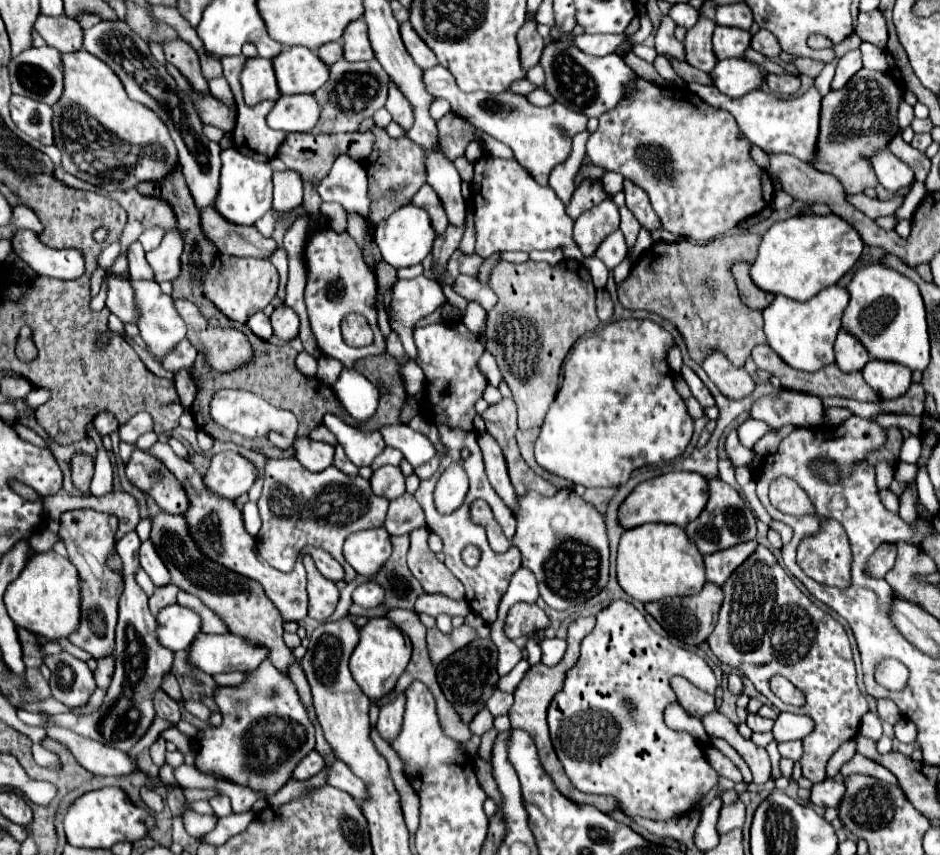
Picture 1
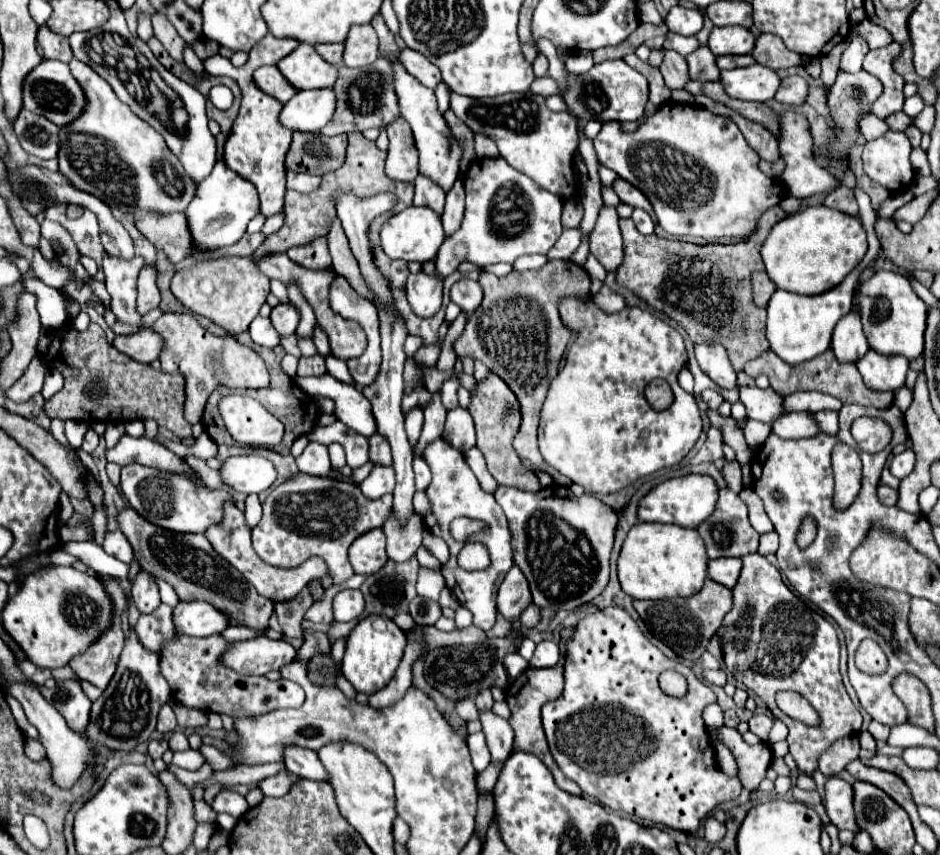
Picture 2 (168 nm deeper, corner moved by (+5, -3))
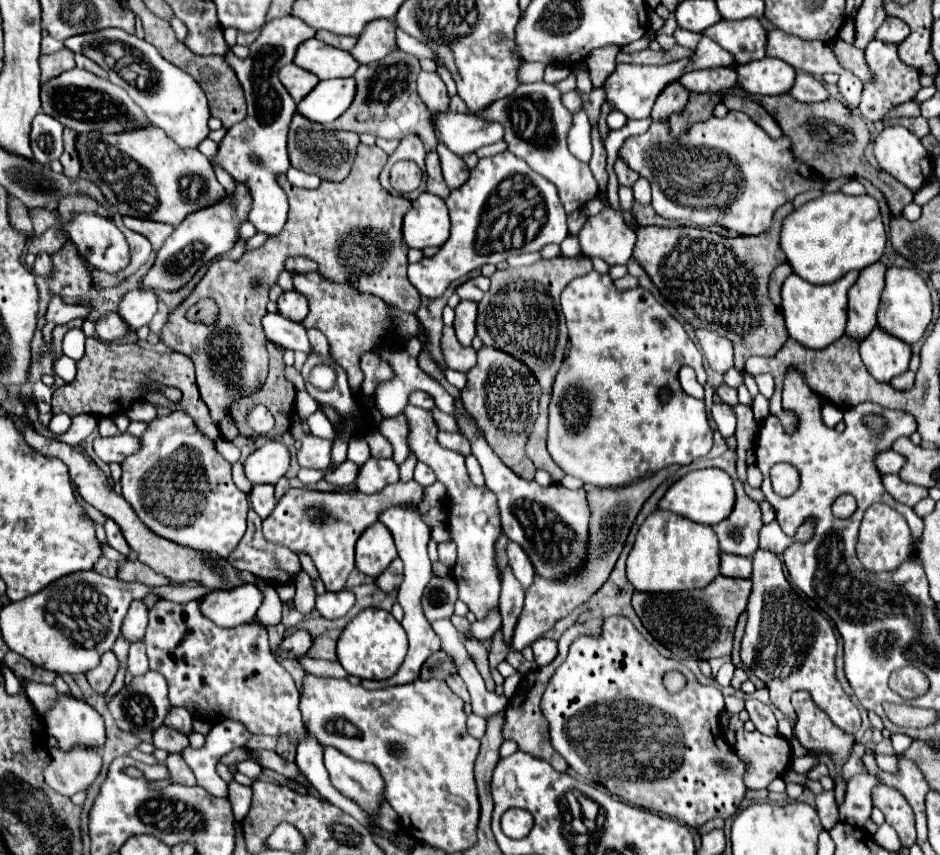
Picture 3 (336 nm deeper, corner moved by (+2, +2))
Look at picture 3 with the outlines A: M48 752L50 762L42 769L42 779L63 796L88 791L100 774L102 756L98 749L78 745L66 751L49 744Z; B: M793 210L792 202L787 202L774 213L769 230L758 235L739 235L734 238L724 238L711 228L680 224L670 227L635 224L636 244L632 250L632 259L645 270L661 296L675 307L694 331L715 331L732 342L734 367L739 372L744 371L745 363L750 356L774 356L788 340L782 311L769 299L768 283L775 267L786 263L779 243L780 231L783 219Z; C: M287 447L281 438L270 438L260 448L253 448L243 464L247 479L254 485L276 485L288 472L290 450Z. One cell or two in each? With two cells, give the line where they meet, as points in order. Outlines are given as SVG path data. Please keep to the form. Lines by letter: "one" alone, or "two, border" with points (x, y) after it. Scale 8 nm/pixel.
A: one
B: one
C: one

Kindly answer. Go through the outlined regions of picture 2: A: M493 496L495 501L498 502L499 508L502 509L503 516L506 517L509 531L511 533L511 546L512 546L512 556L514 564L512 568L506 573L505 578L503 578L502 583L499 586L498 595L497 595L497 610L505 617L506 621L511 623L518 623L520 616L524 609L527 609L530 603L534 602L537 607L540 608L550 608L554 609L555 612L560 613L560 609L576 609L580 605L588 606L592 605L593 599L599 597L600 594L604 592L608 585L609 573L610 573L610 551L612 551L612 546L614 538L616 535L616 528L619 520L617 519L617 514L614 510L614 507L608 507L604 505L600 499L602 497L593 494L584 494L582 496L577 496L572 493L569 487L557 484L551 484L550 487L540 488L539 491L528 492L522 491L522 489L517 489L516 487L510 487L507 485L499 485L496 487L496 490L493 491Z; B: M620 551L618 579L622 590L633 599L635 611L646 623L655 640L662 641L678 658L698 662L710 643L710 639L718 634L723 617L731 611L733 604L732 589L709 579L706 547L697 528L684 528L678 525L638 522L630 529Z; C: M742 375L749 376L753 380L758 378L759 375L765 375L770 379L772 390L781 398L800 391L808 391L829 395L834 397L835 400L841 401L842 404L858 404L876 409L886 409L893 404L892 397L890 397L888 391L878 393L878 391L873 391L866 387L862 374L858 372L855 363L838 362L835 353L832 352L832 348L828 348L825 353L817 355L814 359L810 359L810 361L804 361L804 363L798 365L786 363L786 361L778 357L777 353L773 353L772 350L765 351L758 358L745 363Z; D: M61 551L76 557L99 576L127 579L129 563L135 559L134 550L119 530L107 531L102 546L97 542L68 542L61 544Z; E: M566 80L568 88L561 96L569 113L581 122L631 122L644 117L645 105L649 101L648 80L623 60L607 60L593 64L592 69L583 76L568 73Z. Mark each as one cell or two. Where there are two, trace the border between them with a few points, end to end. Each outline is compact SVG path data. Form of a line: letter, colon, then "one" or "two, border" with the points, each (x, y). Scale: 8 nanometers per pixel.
A: two, border (514, 564), (521, 570), (527, 581), (533, 601)
B: two, border (708, 578), (700, 589), (687, 597), (674, 596), (661, 599), (633, 600)
C: one
D: two, border (101, 546), (105, 552), (128, 564)
E: one

